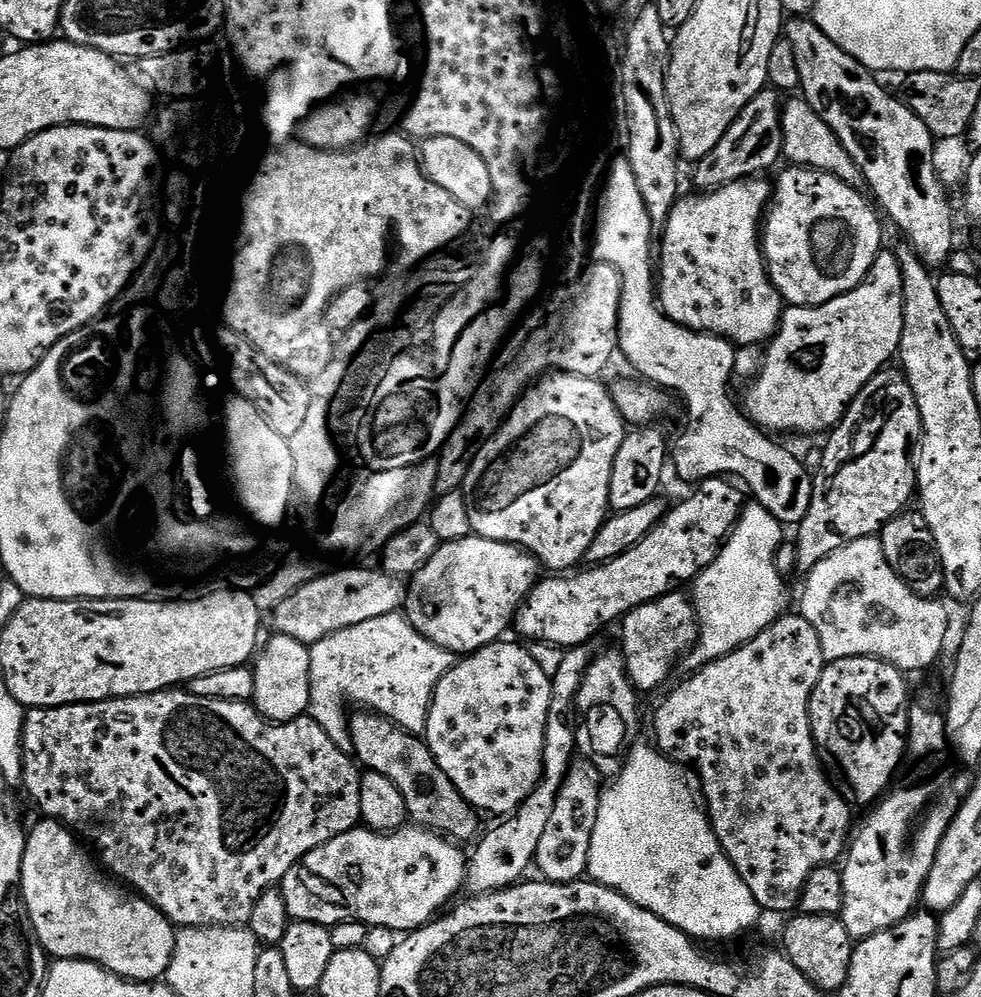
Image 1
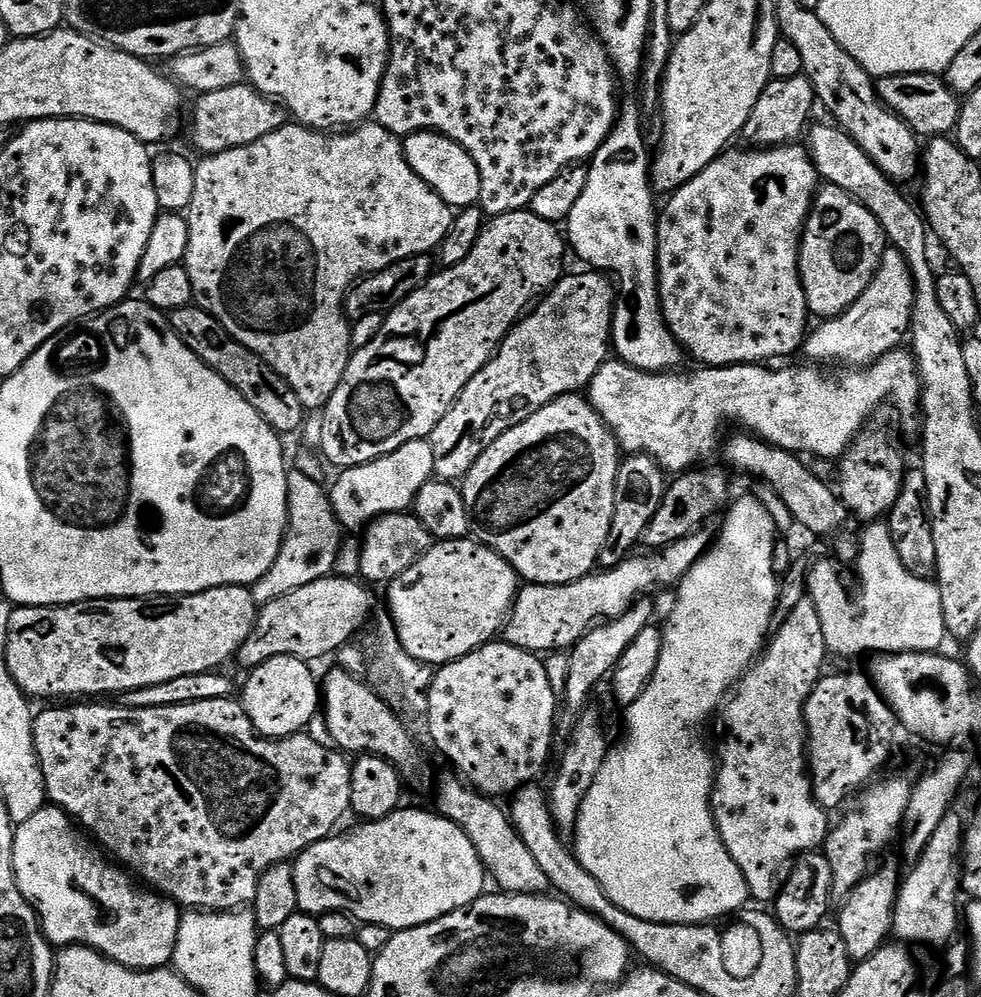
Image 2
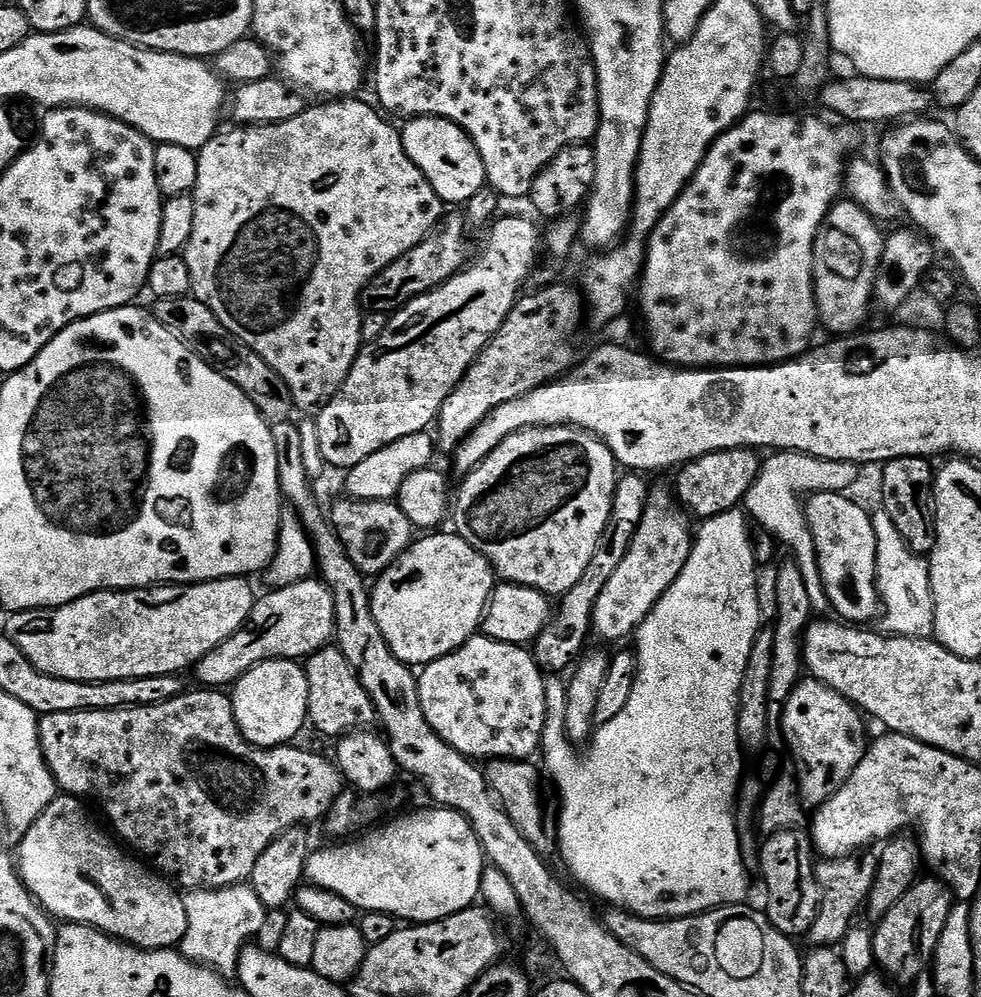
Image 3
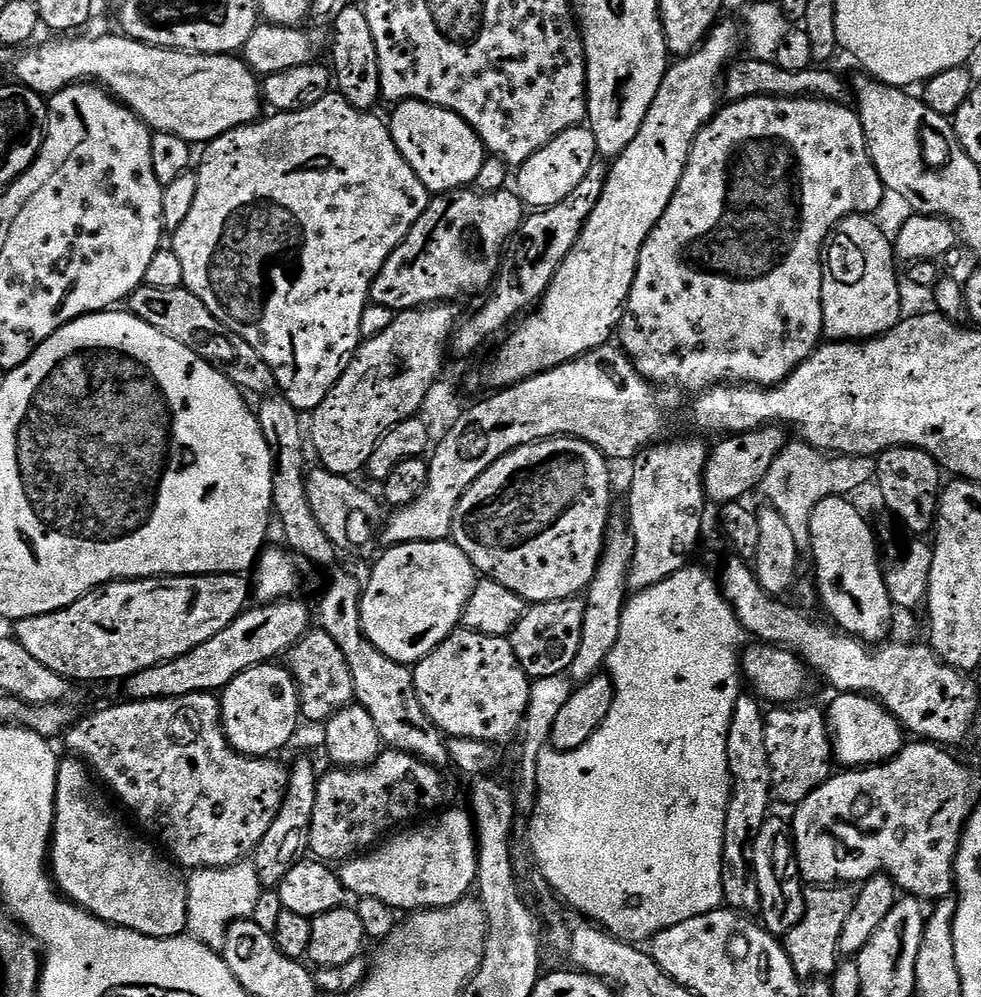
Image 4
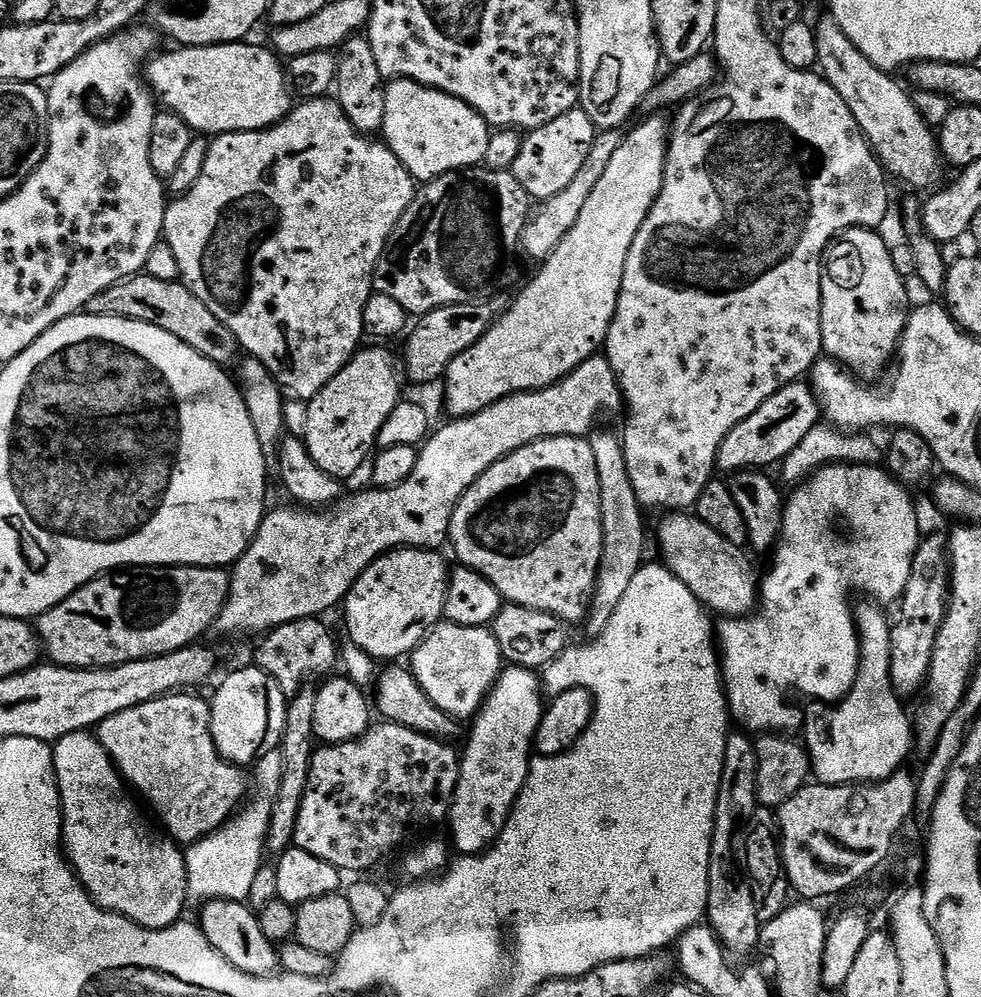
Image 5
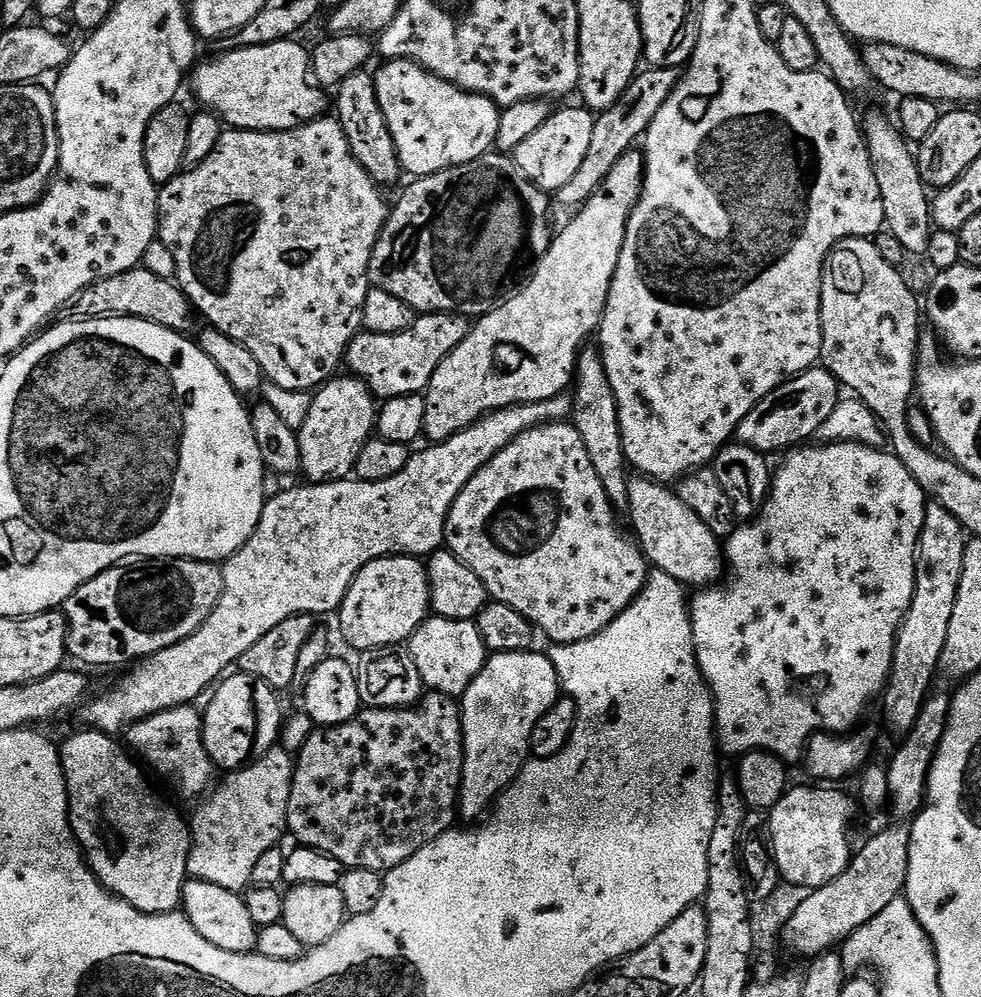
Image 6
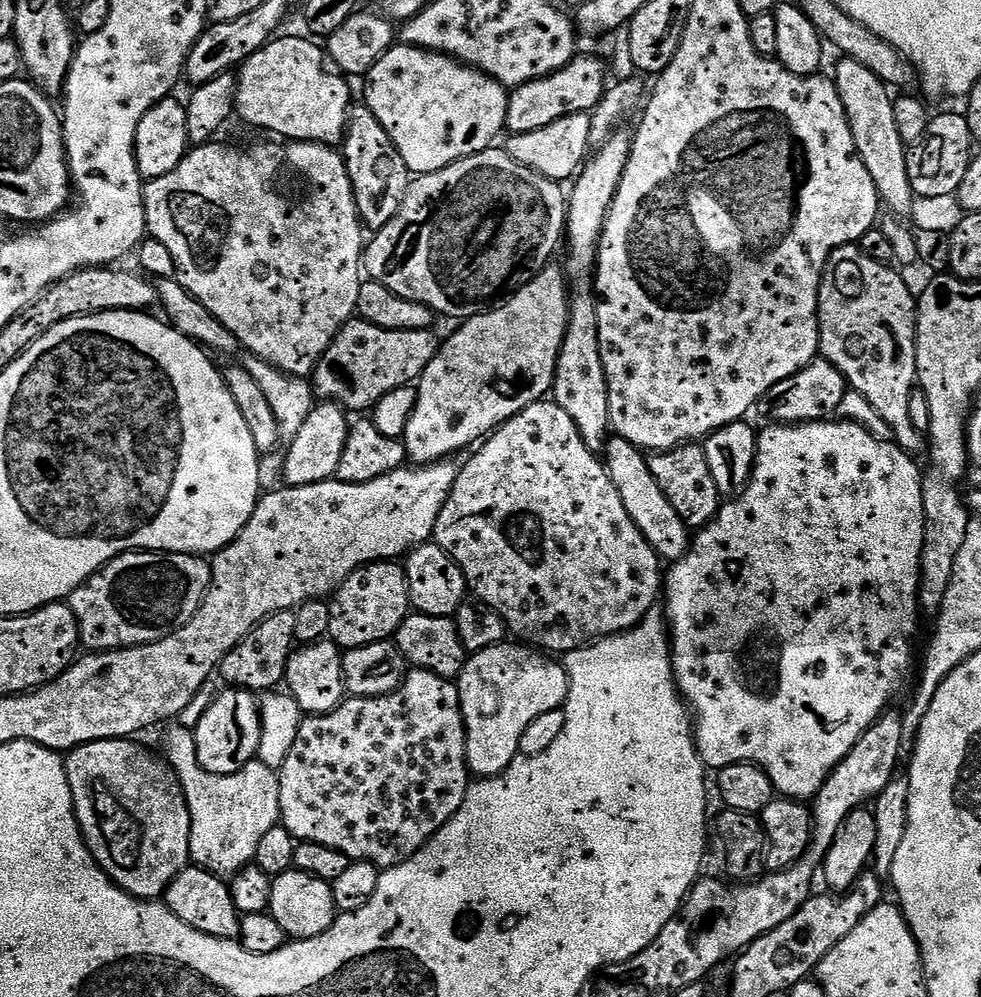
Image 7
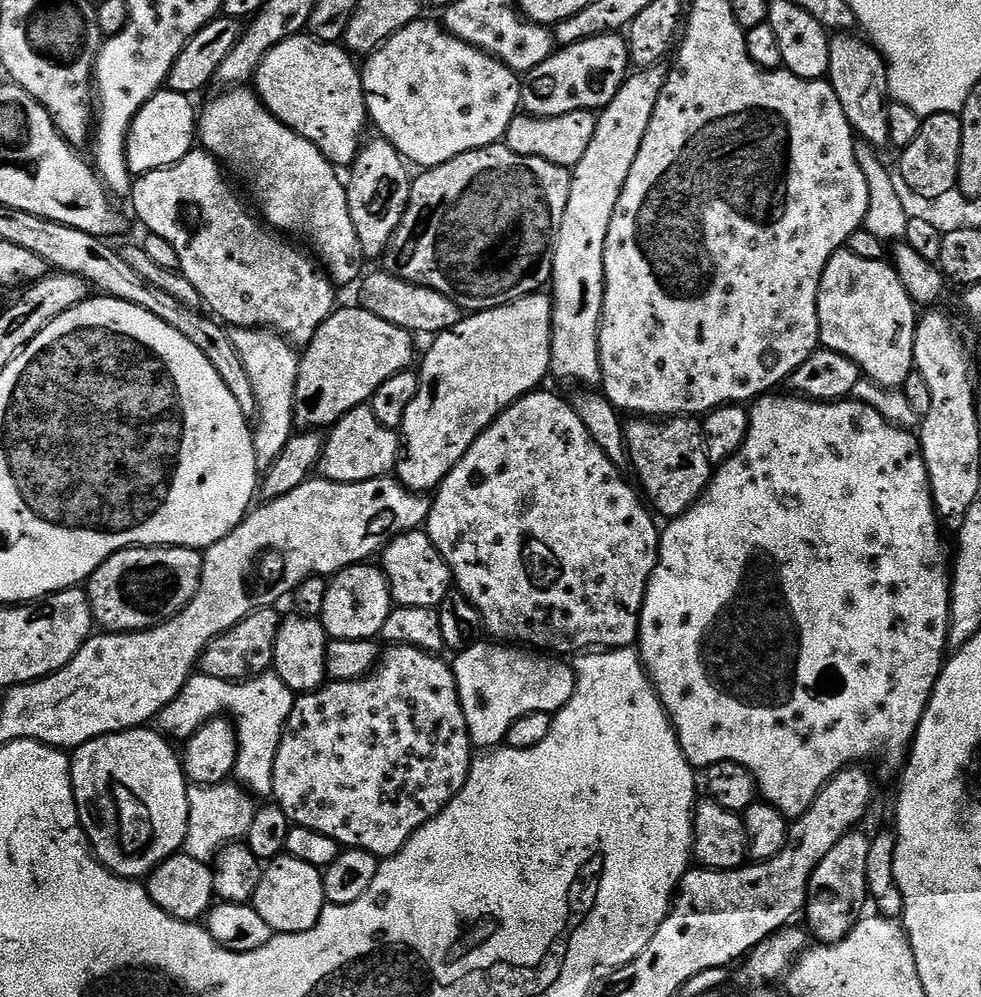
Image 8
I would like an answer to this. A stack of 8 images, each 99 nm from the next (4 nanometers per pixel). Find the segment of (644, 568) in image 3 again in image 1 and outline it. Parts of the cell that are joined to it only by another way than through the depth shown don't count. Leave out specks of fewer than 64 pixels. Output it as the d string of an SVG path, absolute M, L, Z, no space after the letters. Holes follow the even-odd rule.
M588 646L567 649L558 674L550 678L552 682L550 714L546 714L546 738L542 750L544 773L540 776L540 781L530 789L526 802L522 802L520 808L517 808L511 816L501 819L497 823L500 825L493 832L485 831L479 837L475 845L477 848L473 850L472 856L470 852L470 859L466 864L466 888L467 891L471 891L469 893L485 894L510 888L513 884L521 883L525 879L524 871L533 867L538 842L542 839L542 833L546 831L547 824L550 823L554 802L558 802L558 790L562 790L562 782L566 782L566 774L578 752L576 699L584 681L584 675L588 673L588 667L592 665L594 659L594 652L590 649L591 647Z

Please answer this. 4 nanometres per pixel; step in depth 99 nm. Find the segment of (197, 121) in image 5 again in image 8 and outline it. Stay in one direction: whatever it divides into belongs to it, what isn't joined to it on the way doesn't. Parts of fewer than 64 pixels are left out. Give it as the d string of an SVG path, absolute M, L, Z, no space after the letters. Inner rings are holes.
M307 34L287 36L266 54L266 58L262 58L254 77L254 91L270 115L290 126L290 130L302 134L302 138L314 142L333 166L355 165L356 156L366 140L364 127L370 124L364 101L364 77L355 62L353 53L340 44L323 44Z

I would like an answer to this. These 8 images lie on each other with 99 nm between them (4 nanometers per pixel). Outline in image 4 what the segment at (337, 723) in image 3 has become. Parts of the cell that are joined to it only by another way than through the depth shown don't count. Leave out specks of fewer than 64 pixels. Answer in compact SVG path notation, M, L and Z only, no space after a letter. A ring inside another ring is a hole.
M322 630L308 631L286 653L286 667L296 684L298 698L300 699L300 715L305 721L320 720L319 722L327 722L339 708L353 703L356 691L354 690L354 682L350 678L350 666L346 666L346 657L342 655L342 649L334 643L334 638L330 638L330 634L326 634Z

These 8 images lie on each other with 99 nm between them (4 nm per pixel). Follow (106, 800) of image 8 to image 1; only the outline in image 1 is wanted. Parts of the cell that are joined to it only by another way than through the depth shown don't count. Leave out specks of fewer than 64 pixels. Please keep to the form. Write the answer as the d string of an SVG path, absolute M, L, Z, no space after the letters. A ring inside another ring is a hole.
M47 818L41 821L27 833L20 895L24 897L24 908L44 951L56 960L89 960L91 964L97 964L99 968L105 968L124 980L159 981L170 966L177 929L149 900L109 879L98 867L97 861L82 847L81 841L63 824Z

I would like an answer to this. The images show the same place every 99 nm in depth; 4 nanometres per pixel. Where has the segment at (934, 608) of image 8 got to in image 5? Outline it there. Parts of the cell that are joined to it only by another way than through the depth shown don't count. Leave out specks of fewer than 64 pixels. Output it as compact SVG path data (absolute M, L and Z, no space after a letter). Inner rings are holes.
M829 464L827 468L819 468L818 471L812 473L807 480L795 485L794 491L796 492L791 497L787 497L785 506L784 506L784 521L780 527L780 538L776 542L774 551L771 553L770 559L772 559L772 569L768 573L763 573L762 583L758 588L758 610L747 615L747 616L738 616L735 618L724 618L719 621L718 624L718 652L722 657L722 671L724 674L724 693L728 695L728 711L730 713L731 719L736 720L741 729L747 730L752 734L788 734L793 730L791 728L799 729L801 725L805 723L806 716L805 713L800 713L794 705L788 701L788 692L805 692L812 700L832 700L828 702L839 702L844 699L845 694L851 690L856 681L856 676L860 672L860 633L856 630L856 617L854 615L854 599L852 600L852 592L861 592L861 597L871 598L873 601L879 602L881 605L888 606L888 603L893 600L893 602L899 601L904 595L908 583L910 582L910 570L914 566L914 554L916 553L916 547L919 546L922 539L922 531L920 532L920 516L916 513L916 504L912 501L912 496L907 487L901 484L900 481L895 480L892 475L889 474L887 470L880 466L873 466L870 464ZM836 516L845 524L844 528L844 537L840 537L840 532L836 529Z

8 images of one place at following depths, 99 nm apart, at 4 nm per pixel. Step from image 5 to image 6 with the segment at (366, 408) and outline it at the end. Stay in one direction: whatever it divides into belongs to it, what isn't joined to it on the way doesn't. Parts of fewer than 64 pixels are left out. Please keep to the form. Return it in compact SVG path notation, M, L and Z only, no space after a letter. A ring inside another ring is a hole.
M340 374L313 395L310 414L300 429L300 472L305 481L329 484L349 479L355 473L358 454L376 432L378 401L363 380Z

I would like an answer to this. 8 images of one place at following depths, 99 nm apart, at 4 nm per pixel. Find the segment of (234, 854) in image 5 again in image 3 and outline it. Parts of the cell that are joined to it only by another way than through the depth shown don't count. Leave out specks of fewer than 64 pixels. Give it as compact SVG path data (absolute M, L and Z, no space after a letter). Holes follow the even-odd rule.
M251 883L235 884L229 888L197 888L184 896L186 906L186 934L178 945L180 955L193 964L203 964L225 978L236 975L238 958L244 947L262 926L266 909Z

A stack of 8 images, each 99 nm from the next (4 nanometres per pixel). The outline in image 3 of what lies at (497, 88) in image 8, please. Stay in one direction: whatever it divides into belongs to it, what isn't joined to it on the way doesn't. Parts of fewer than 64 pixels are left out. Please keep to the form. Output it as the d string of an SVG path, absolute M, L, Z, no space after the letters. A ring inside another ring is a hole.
M415 116L400 128L402 146L406 154L422 170L422 174L434 186L438 198L445 205L463 206L478 190L486 187L482 158L474 142L454 122L437 116Z

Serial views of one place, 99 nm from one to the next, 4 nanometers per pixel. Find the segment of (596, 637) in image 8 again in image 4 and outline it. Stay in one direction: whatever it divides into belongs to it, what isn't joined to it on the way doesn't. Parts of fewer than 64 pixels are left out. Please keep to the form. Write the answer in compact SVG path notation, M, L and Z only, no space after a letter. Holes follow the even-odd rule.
M553 438L551 440L539 440L536 444L527 444L494 462L476 479L462 494L462 502L458 502L458 510L454 514L452 523L452 543L456 544L470 558L472 565L476 567L481 577L498 582L506 586L506 590L514 590L514 594L521 596L528 604L541 604L542 602L554 602L565 600L571 596L580 596L587 589L588 584L594 578L596 567L600 561L600 551L604 548L604 532L608 529L608 517L612 504L612 476L608 473L609 461L594 446L590 446L585 440L573 440L571 438Z

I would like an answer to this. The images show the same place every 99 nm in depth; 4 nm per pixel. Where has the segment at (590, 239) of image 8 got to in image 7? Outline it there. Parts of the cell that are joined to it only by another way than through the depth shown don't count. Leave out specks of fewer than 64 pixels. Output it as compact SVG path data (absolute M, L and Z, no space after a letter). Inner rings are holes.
M617 130L599 145L600 148L589 155L585 165L580 169L570 188L567 197L568 218L566 221L566 248L568 244L569 277L580 280L574 284L575 295L568 305L568 329L564 335L562 350L558 356L556 377L552 383L551 399L566 414L574 426L578 426L578 434L586 442L591 452L603 453L610 435L610 398L606 370L602 370L602 354L598 342L598 310L597 297L593 295L594 288L584 279L593 275L596 258L600 250L600 235L604 233L604 223L608 217L610 206L618 194L618 186L622 182L622 174L626 170L626 162L630 158L633 133ZM576 184L576 185L575 185ZM572 275L572 276L571 276ZM576 292L580 296L576 296ZM589 295L589 296L588 296Z

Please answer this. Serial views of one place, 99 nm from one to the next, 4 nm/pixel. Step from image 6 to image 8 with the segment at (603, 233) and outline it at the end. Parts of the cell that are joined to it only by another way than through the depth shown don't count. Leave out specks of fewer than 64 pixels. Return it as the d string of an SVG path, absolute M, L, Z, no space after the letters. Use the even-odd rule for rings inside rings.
M533 294L524 296L521 300L509 300L506 304L500 304L496 308L490 308L483 312L474 312L465 315L450 330L439 333L435 337L436 340L428 348L428 353L423 356L418 364L418 375L420 378L420 389L414 398L414 402L410 402L410 407L406 410L406 418L402 425L402 455L400 463L396 465L395 475L401 484L412 492L421 494L431 493L440 487L440 484L450 474L450 470L454 470L454 466L458 466L458 462L462 462L462 458L466 454L466 450L470 450L470 446L474 446L474 442L488 429L490 425L508 407L514 402L518 402L525 396L527 392L535 392L541 387L540 384L544 379L549 379L552 371L552 297L548 294Z

